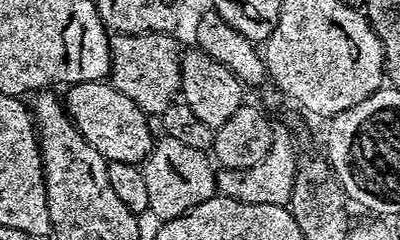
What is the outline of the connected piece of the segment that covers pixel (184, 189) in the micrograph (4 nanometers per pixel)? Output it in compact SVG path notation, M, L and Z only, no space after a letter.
M166 136L156 137L155 145L151 147L147 159L142 162L141 169L146 191L149 192L148 211L155 213L159 220L181 216L197 204L216 197L217 170L212 159L204 151L191 148L180 140Z

